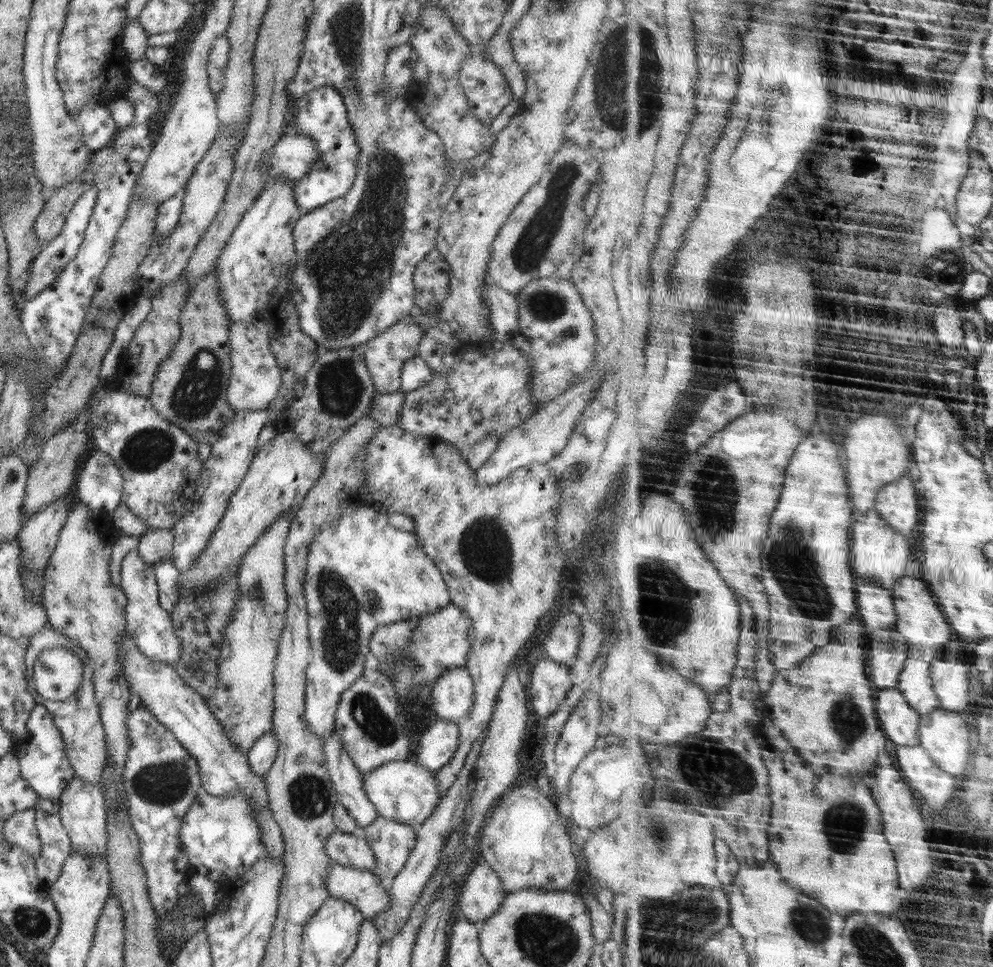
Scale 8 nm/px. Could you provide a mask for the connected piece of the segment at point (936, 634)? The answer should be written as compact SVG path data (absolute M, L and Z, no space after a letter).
M909 575L898 582L894 592L894 604L897 606L898 618L900 618L898 628L901 634L910 638L914 646L934 646L934 650L942 650L942 646L950 646L954 634L946 620L946 613L931 591L930 582L916 580L916 575Z

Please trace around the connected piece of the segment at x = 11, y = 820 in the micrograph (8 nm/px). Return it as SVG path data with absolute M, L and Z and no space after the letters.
M35 809L11 814L3 822L3 837L6 842L20 846L26 854L36 860L42 850L42 843L35 829Z

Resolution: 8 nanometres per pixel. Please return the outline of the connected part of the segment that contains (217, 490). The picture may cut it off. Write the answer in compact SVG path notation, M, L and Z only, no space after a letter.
M268 408L234 411L232 416L224 425L219 437L211 443L211 455L203 463L202 490L198 490L198 494L200 494L198 504L194 502L194 510L190 510L190 514L183 516L172 530L175 539L168 559L182 574L196 566L197 558L199 554L202 554L211 534L216 530L230 497L238 490L238 486L247 473L257 450L260 430L271 422L271 412Z

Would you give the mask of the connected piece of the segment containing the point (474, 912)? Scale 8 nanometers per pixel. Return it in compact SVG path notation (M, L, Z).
M487 863L472 866L459 888L457 909L475 924L493 915L501 905L506 890Z

